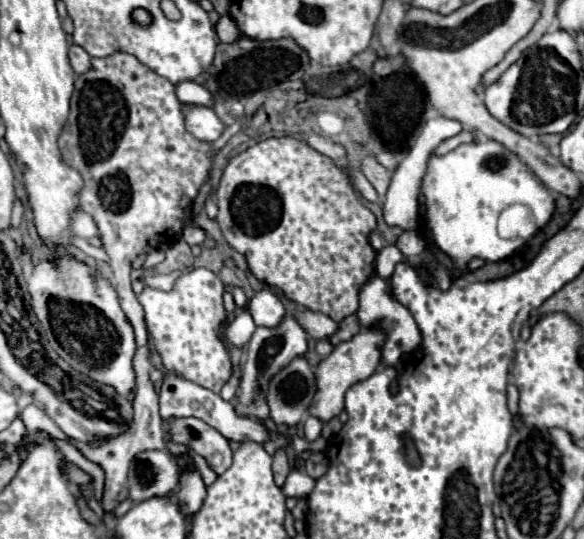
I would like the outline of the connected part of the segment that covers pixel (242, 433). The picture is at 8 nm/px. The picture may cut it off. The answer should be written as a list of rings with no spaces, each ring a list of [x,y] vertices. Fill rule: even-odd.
[[[165,374],[163,376],[163,386],[159,392],[159,412],[161,412],[161,420],[163,420],[163,440],[169,442],[171,440],[171,430],[169,430],[169,422],[175,418],[201,418],[203,422],[207,422],[209,426],[213,426],[215,430],[219,430],[227,440],[235,440],[235,442],[265,442],[269,440],[267,428],[263,428],[261,424],[253,422],[251,418],[239,416],[233,408],[231,402],[225,402],[217,392],[211,392],[195,382],[183,380],[179,376],[173,374]]]

